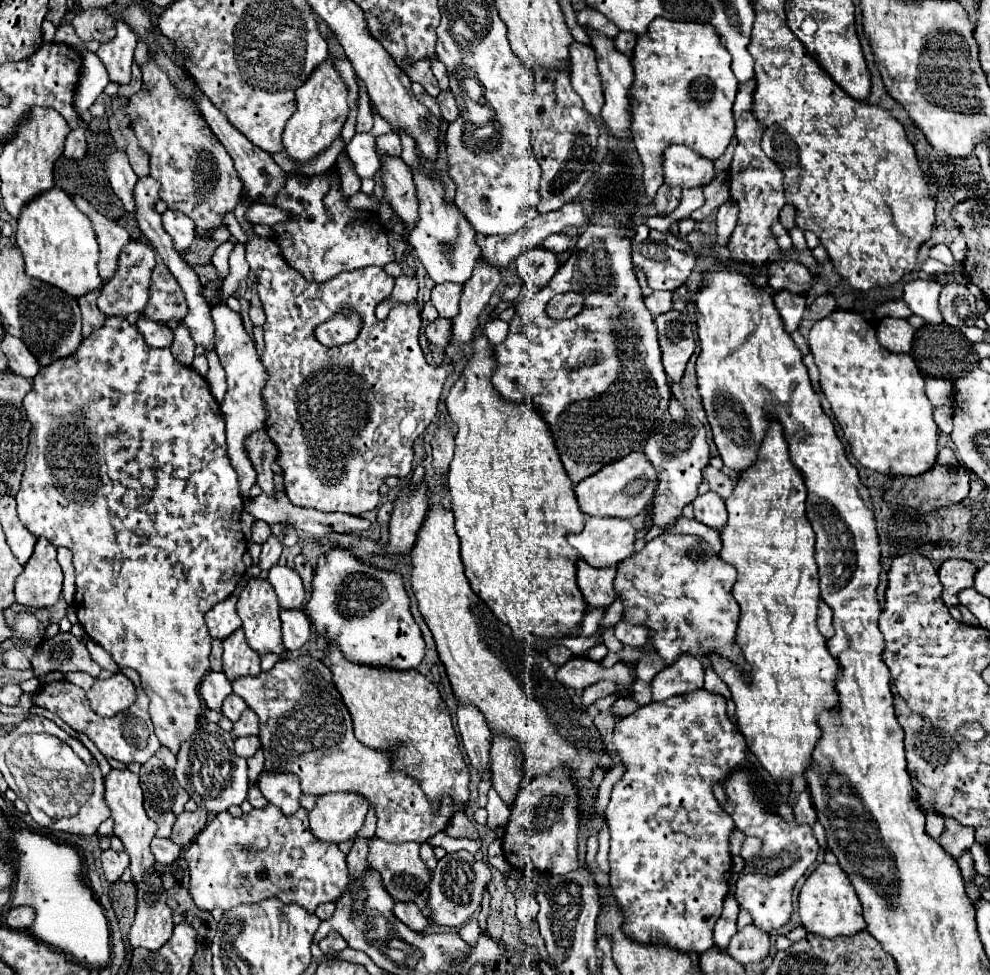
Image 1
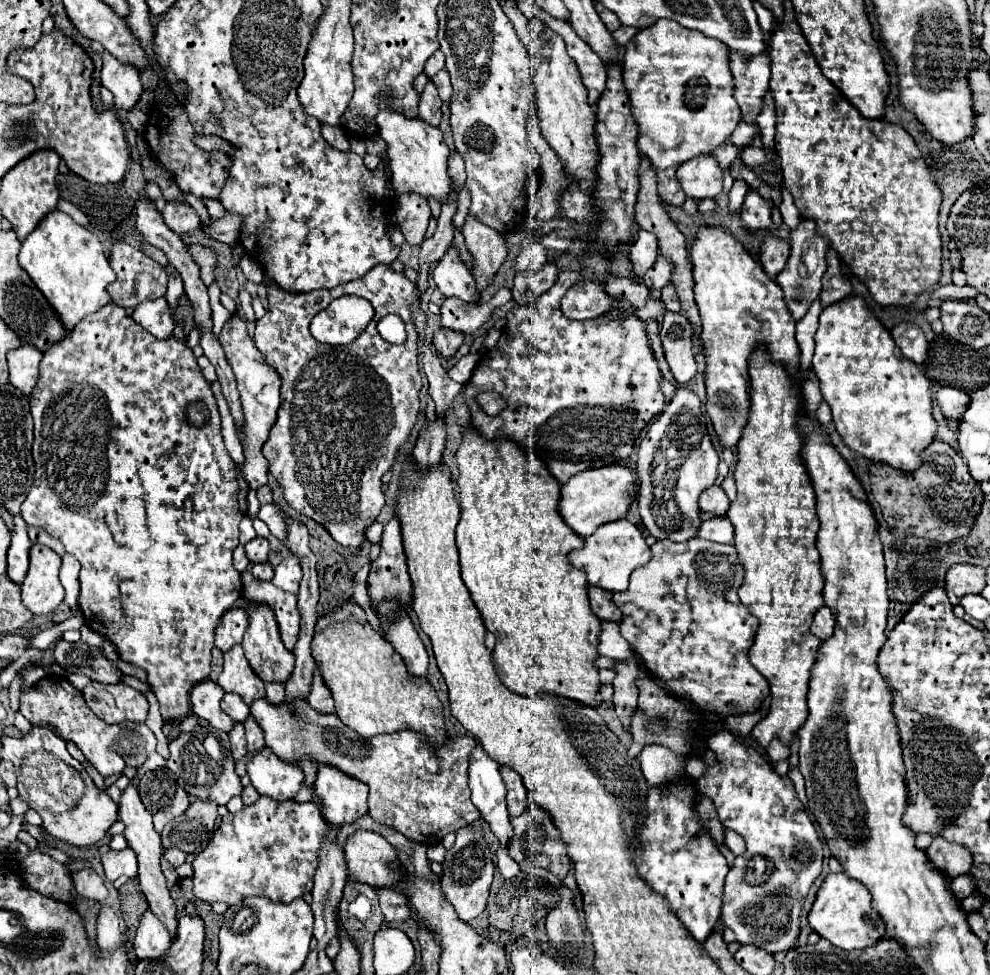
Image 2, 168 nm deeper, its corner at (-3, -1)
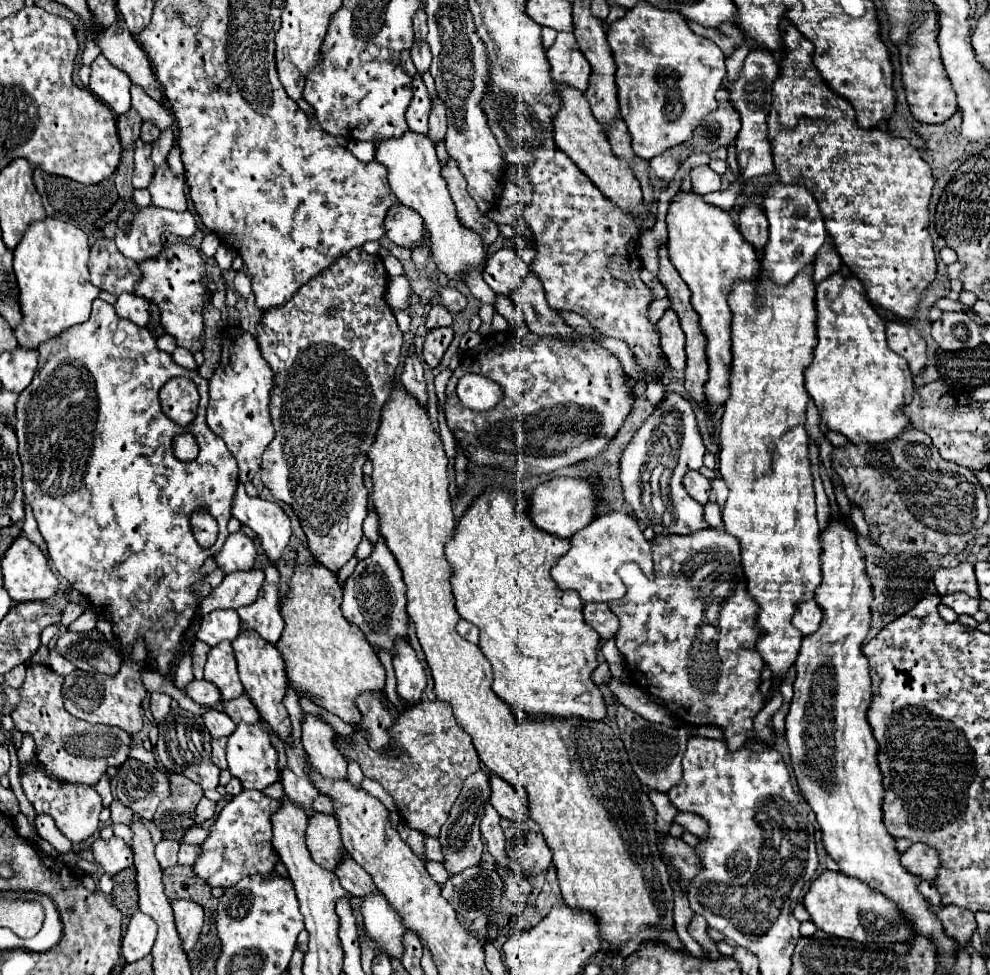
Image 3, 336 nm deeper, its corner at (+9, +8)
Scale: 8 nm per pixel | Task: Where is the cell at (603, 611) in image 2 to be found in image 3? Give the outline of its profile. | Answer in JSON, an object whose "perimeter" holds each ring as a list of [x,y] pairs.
{"perimeter":[[[586,603],[584,621],[600,635],[600,645],[604,645],[608,639],[612,639],[620,627],[616,615],[608,609],[606,603]]]}

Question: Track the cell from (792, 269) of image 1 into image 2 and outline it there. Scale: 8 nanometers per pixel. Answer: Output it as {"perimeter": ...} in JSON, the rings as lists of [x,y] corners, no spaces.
{"perimeter":[[[766,236],[762,250],[760,250],[760,262],[764,272],[776,280],[776,276],[784,270],[784,264],[788,262],[790,256],[790,244],[776,238],[776,236]]]}

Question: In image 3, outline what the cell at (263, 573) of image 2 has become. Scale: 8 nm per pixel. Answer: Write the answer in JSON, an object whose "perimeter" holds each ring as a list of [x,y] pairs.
{"perimeter":[[[238,571],[228,575],[208,597],[202,599],[200,613],[210,613],[214,609],[238,609],[252,605],[264,583],[262,571]]]}

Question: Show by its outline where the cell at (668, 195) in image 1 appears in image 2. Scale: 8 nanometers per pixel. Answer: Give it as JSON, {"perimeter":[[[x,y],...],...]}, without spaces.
{"perimeter":[[[668,168],[668,170],[658,172],[658,194],[666,204],[682,206],[686,200],[686,194],[682,192],[674,172],[676,172],[676,168]]]}

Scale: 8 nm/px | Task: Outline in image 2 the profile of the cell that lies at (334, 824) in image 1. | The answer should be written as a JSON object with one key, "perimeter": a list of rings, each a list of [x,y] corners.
{"perimeter":[[[320,766],[314,782],[322,816],[336,828],[356,822],[368,812],[368,786],[332,766]]]}

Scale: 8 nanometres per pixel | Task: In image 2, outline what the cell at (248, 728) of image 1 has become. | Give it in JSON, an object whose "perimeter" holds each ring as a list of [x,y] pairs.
{"perimeter":[[[236,722],[232,732],[230,732],[230,742],[232,742],[232,756],[234,760],[240,760],[246,754],[246,732],[244,732],[244,724]]]}

